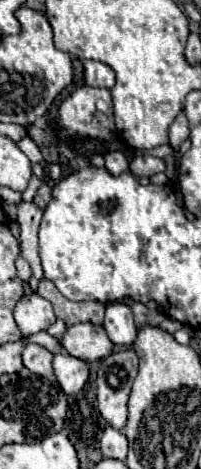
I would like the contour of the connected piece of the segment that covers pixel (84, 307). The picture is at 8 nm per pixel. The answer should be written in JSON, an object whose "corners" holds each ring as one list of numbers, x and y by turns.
{"corners":[[41,279,39,281,39,295,49,299,55,315,59,319,63,319,67,325,75,325,75,323,93,323,93,325,103,325,103,313,105,313,105,303,99,301,81,301,81,303,73,303,69,299,65,299,57,287,47,281]]}

